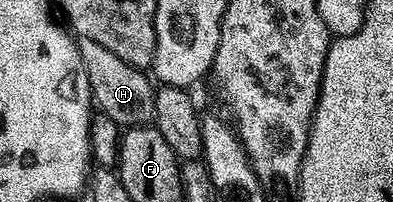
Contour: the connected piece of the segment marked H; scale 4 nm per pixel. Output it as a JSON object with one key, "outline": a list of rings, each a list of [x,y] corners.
{"outline":[[[78,38],[76,44],[85,66],[96,110],[111,117],[111,121],[115,121],[122,129],[148,124],[153,117],[154,80],[142,68],[127,65],[127,61],[115,57],[111,49],[103,49],[99,41]]]}

